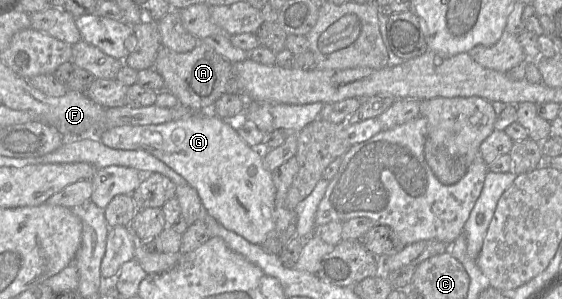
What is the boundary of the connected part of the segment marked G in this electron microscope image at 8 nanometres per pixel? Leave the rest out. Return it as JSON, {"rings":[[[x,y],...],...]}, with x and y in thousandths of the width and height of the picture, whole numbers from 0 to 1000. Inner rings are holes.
{"rings":[[[345,375],[340,388],[329,395],[295,408],[278,418],[254,418],[254,421],[210,421],[198,431],[181,438],[174,452],[174,465],[189,488],[203,498],[219,498],[219,502],[254,502],[272,518],[274,525],[286,535],[313,579],[324,589],[333,615],[342,622],[352,645],[352,656],[358,669],[359,689],[365,706],[377,722],[386,742],[390,742],[404,769],[418,776],[420,783],[431,789],[440,806],[456,816],[466,819],[475,796],[484,783],[489,766],[489,659],[491,659],[491,625],[486,609],[484,579],[473,562],[468,535],[468,498],[466,495],[448,495],[443,488],[423,448],[422,405],[397,401],[375,375]]]}

